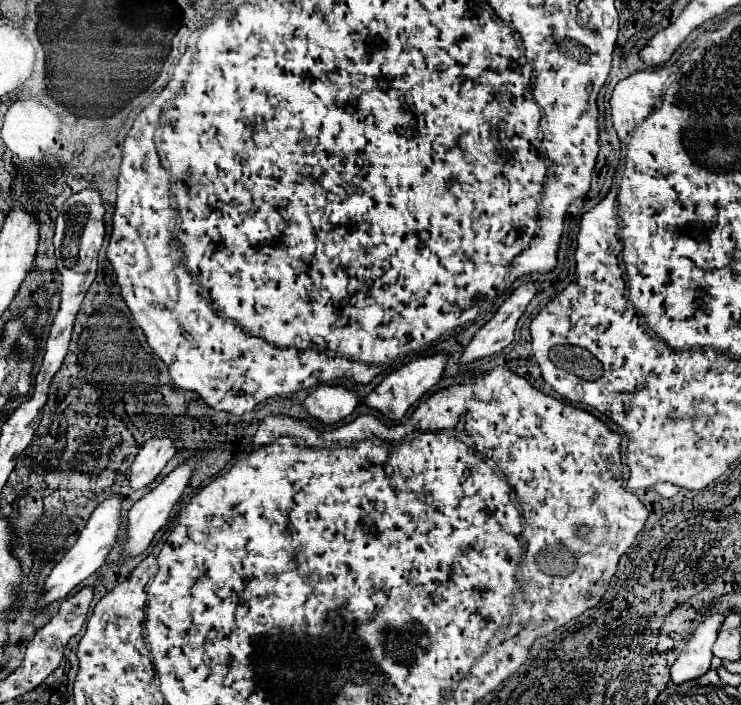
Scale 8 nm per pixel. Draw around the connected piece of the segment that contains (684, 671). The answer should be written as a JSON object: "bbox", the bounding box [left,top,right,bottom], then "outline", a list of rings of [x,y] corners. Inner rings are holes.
{"bbox":[671,613,725,685],"outline":[[[721,613],[709,615],[691,633],[677,661],[671,665],[671,679],[675,685],[679,685],[681,681],[689,681],[693,677],[701,677],[701,673],[707,673],[713,659],[713,643],[719,635],[719,627],[723,625],[723,621],[725,615]]]}

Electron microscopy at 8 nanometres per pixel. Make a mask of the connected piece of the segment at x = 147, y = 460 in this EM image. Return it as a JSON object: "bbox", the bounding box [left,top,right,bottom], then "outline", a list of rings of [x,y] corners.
{"bbox":[129,437,175,491],"outline":[[[171,437],[145,441],[141,451],[131,463],[131,473],[129,473],[131,489],[137,491],[151,485],[173,455],[175,455],[175,441]]]}

